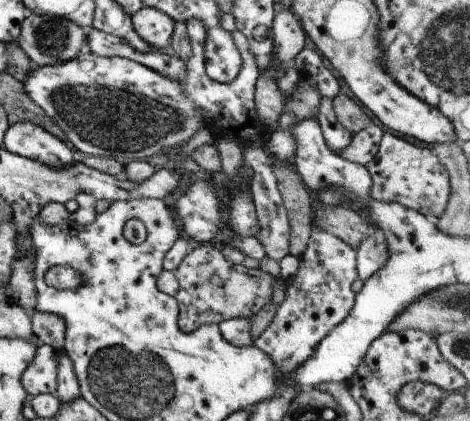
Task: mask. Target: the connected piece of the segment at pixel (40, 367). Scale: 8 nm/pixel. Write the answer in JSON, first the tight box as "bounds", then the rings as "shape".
{"bounds":[21,345,60,395],"shape":[[[51,345],[38,347],[33,361],[26,367],[21,376],[22,386],[29,395],[53,394],[58,388],[58,367],[60,352]]]}

